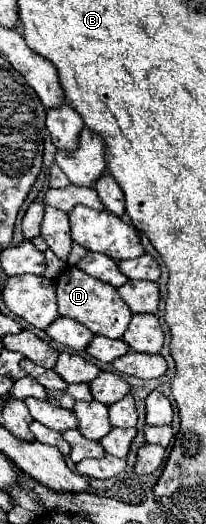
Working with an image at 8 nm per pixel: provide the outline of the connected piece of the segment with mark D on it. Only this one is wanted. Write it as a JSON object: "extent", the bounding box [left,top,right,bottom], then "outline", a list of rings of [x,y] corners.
{"extent":[56,267,132,339],"outline":[[[68,267],[58,279],[56,279],[56,295],[58,295],[58,313],[62,317],[70,317],[82,325],[86,325],[94,335],[104,335],[110,339],[122,339],[130,319],[132,311],[126,307],[118,291],[84,271],[76,267]]]}

